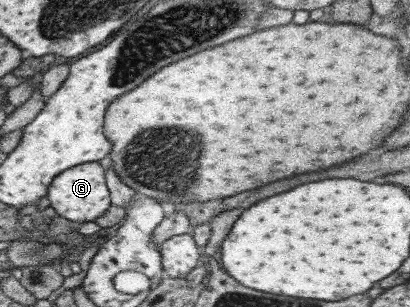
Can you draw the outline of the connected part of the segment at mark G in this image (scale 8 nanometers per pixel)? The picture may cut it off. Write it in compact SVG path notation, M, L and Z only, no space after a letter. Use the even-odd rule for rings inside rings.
M96 161L76 165L51 179L45 195L49 206L54 209L57 217L70 220L72 223L94 221L110 207L109 191L105 186L104 171Z

